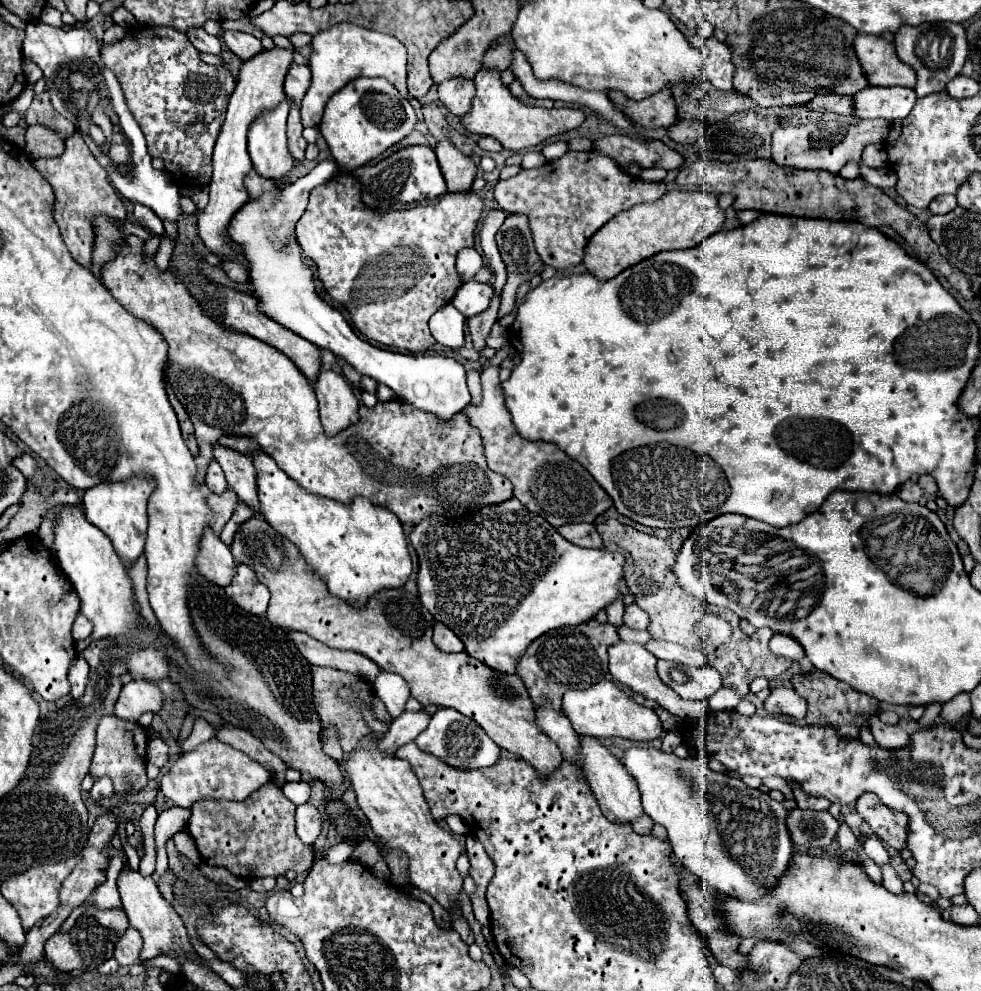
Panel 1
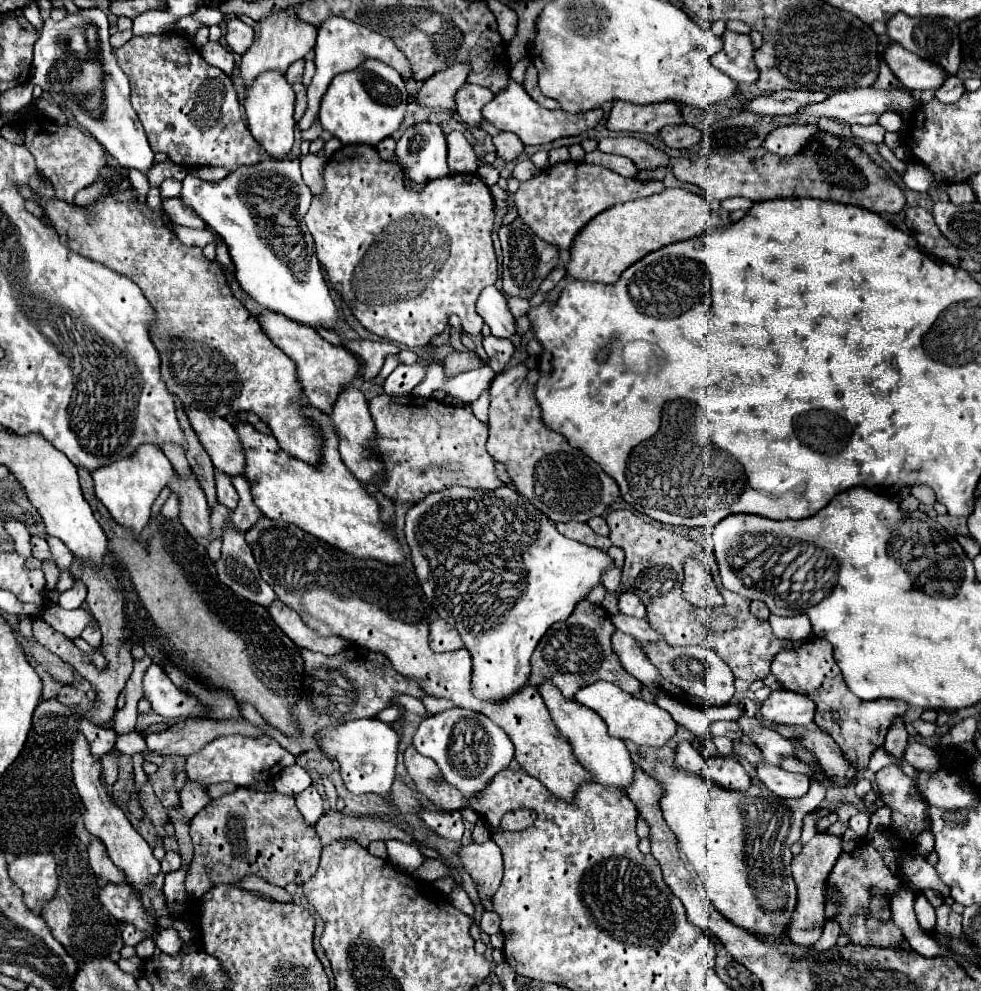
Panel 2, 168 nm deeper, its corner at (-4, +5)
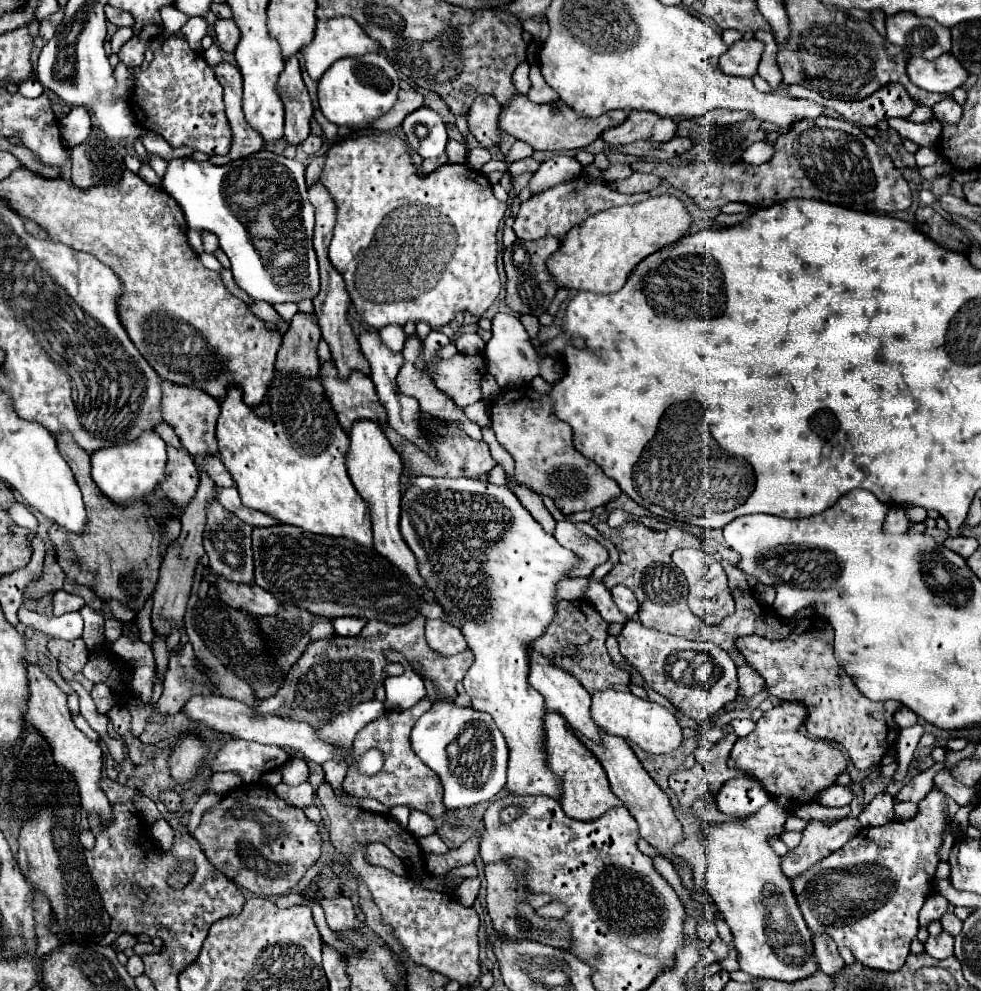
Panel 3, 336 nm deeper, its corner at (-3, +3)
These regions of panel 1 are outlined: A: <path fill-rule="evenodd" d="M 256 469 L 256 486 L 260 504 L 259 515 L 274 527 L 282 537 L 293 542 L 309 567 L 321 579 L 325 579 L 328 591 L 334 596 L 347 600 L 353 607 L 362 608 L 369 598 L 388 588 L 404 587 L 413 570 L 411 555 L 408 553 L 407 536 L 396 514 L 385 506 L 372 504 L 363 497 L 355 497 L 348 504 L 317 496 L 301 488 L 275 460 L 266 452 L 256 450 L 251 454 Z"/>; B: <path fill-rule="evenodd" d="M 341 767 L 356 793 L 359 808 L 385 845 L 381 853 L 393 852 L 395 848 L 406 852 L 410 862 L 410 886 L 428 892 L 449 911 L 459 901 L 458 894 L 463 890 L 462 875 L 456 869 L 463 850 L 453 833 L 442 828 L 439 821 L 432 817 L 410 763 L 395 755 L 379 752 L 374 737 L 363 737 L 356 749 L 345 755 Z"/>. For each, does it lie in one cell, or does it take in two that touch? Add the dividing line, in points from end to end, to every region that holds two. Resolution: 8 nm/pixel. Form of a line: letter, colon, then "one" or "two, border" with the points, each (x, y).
A: one
B: one

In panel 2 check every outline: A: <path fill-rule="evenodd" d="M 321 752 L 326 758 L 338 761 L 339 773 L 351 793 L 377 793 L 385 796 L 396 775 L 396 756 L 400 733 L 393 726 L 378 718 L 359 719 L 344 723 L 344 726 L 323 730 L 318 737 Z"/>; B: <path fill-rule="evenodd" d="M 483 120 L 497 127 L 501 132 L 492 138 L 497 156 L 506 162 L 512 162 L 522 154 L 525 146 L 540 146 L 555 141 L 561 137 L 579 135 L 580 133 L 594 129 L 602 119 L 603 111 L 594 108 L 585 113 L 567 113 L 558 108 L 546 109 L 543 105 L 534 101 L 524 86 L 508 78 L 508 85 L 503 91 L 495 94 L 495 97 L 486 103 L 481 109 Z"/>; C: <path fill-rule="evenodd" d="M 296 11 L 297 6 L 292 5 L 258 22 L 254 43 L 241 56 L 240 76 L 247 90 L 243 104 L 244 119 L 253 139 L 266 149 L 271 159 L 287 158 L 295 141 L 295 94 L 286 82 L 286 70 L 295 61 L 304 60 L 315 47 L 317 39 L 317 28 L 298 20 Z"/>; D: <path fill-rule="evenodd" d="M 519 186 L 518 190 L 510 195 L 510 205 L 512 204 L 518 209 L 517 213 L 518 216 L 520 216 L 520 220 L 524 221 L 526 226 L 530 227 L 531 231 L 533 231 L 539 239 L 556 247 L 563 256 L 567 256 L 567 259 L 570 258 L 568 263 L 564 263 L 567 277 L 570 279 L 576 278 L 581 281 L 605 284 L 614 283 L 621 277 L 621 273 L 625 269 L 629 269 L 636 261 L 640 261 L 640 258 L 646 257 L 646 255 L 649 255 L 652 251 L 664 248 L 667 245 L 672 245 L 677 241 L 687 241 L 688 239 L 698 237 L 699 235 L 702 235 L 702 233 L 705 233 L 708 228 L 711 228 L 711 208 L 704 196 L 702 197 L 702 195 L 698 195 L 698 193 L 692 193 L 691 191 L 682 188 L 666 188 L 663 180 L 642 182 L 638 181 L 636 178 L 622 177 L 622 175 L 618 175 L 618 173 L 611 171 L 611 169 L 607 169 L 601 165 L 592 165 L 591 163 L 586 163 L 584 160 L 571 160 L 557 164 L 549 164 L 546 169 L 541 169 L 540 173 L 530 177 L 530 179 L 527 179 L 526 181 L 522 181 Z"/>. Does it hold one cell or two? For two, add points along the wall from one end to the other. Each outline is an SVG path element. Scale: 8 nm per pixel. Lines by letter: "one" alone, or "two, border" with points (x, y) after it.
A: one
B: two, border (501, 132), (513, 132), (525, 145)
C: two, border (284, 76), (276, 71), (267, 71), (262, 73), (248, 90)
D: two, border (666, 189), (621, 202), (597, 214), (575, 237), (567, 256)

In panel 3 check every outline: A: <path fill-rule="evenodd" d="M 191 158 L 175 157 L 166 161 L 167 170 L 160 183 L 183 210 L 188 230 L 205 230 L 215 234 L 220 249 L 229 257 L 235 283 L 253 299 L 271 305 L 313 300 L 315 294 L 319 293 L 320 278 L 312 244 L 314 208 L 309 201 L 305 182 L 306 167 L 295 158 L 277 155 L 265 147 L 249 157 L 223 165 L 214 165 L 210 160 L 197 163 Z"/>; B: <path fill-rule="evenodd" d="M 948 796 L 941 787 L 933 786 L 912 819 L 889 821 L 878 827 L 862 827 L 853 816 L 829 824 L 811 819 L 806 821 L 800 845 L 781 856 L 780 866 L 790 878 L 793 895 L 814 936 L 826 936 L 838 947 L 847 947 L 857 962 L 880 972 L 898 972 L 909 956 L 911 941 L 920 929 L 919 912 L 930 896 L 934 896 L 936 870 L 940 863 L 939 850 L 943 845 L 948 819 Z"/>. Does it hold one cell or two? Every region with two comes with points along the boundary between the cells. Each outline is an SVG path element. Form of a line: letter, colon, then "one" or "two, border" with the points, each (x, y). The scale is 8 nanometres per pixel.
A: one
B: two, border (862, 828), (845, 844), (819, 860), (814, 861), (800, 874), (790, 878)

